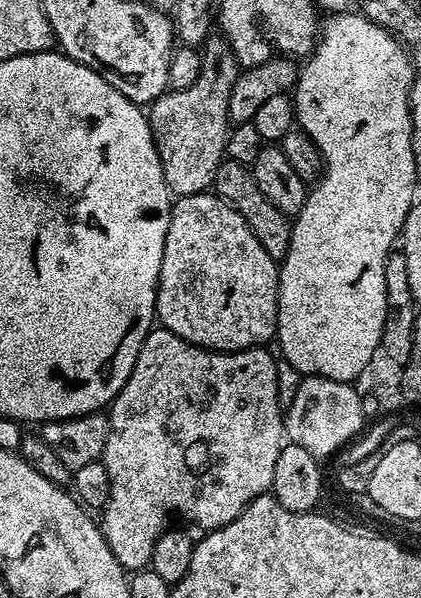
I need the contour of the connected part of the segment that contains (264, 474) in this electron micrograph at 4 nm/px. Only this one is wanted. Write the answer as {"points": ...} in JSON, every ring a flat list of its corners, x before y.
{"points":[[153,328,144,337,142,348,136,357,134,368,126,380,126,384,116,393,110,403,108,414,108,435,102,459,105,470,109,474,109,496,106,500,101,518,98,518,100,531,104,533,106,544,125,572,135,572,145,569,151,563,154,544,158,536,173,525,175,518,181,518,181,523,197,522,206,531,217,530,219,526,230,524,237,518,260,494,271,491,274,480,274,464,278,464,280,450,286,445,282,407,278,400,278,380,276,379,277,359,267,354,267,349,253,348,235,352,213,352,196,346,179,338,174,332,163,328]]}

